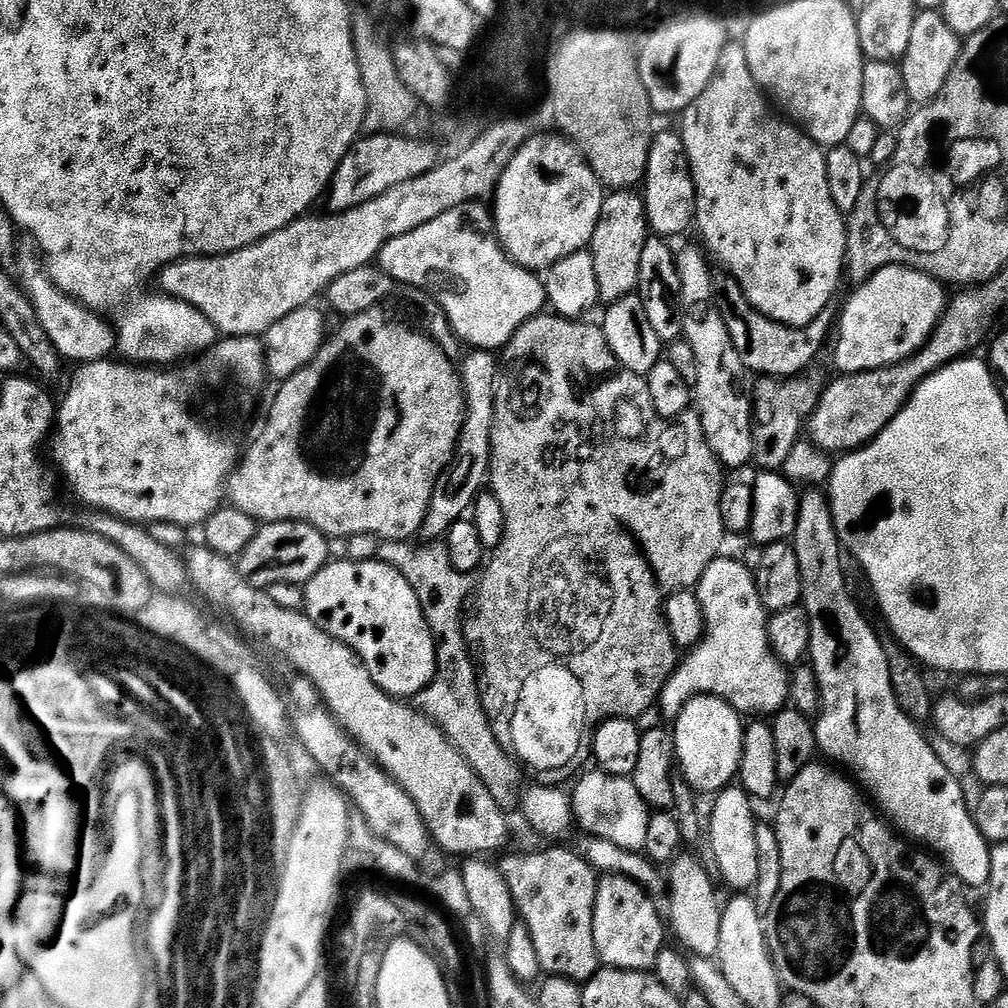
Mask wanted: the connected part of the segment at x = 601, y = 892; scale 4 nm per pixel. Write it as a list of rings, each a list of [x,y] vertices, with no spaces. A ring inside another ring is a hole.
[[[604,874],[599,877],[598,883],[596,885],[596,901],[594,902],[594,946],[598,950],[600,955],[601,965],[607,966],[609,968],[621,968],[623,972],[648,972],[649,970],[655,969],[656,959],[661,950],[666,946],[666,940],[664,940],[664,930],[666,934],[666,924],[662,919],[662,912],[656,909],[657,901],[653,899],[649,892],[647,892],[644,887],[638,882],[634,882],[630,878],[625,876],[614,876],[611,874]]]

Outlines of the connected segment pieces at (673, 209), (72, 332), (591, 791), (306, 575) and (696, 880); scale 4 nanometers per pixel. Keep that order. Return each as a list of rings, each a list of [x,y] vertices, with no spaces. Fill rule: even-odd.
[[[657,131],[653,135],[642,195],[648,215],[648,226],[655,235],[661,238],[673,238],[672,236],[682,235],[688,227],[690,229],[693,227],[696,219],[696,187],[686,146],[679,131]]]
[[[21,255],[20,262],[24,268],[22,287],[32,299],[34,310],[46,330],[46,334],[54,342],[65,361],[76,360],[80,364],[88,364],[92,360],[109,359],[117,351],[116,333],[113,325],[108,324],[103,315],[81,304],[79,300],[65,294],[48,273],[41,261],[35,255]]]
[[[600,769],[585,771],[576,781],[570,799],[573,815],[589,837],[614,843],[623,849],[641,851],[646,842],[651,809],[638,793],[631,777],[606,774]]]
[[[279,520],[273,524],[260,524],[254,534],[254,542],[242,550],[238,558],[238,567],[242,578],[256,588],[267,590],[278,582],[290,582],[301,586],[308,585],[330,562],[328,556],[329,537],[310,526],[297,520]]]
[[[677,855],[666,868],[666,918],[670,923],[671,933],[673,930],[685,953],[714,958],[719,950],[722,914],[720,901],[714,894],[715,883],[703,868],[698,855],[684,855]]]

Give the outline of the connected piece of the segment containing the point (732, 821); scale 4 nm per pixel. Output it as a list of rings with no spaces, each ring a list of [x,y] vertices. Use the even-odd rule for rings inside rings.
[[[729,786],[716,796],[714,816],[711,819],[711,841],[715,856],[718,857],[719,879],[725,881],[732,890],[755,889],[758,878],[758,838],[756,826],[758,817],[752,809],[753,797],[739,786]]]

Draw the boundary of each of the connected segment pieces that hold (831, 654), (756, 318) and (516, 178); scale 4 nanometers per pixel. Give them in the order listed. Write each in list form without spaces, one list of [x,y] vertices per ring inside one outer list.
[[[820,490],[805,492],[808,493],[799,497],[796,529],[790,543],[794,554],[798,554],[798,570],[802,574],[800,604],[808,615],[810,626],[807,659],[820,687],[820,711],[814,720],[816,747],[829,756],[827,759],[833,765],[847,770],[855,777],[859,787],[874,801],[875,807],[909,841],[935,853],[948,871],[963,882],[965,889],[987,889],[992,848],[987,838],[978,830],[975,815],[966,808],[959,780],[955,780],[942,766],[931,749],[929,737],[916,729],[919,728],[917,721],[911,720],[900,708],[894,686],[890,686],[890,666],[886,662],[886,650],[882,650],[882,642],[878,642],[875,627],[871,623],[868,625],[867,618],[860,613],[860,608],[848,589],[848,580],[844,577],[844,560],[840,557],[842,545],[834,526],[831,500]]]
[[[716,270],[712,273],[714,298],[718,302],[718,311],[722,313],[722,322],[726,322],[726,330],[730,330],[730,338],[734,341],[734,350],[738,350],[738,358],[742,358],[742,366],[749,373],[757,372],[760,378],[787,378],[801,375],[813,367],[812,364],[820,356],[820,351],[829,343],[842,307],[839,295],[832,296],[826,306],[822,306],[822,314],[801,328],[782,330],[777,320],[771,320],[762,314],[746,298],[739,282],[727,270]]]
[[[563,135],[529,136],[514,154],[506,170],[496,183],[494,201],[494,235],[505,254],[518,266],[540,274],[554,267],[560,259],[587,249],[592,243],[594,226],[602,210],[606,189],[594,170],[584,161],[584,156],[571,140]]]

